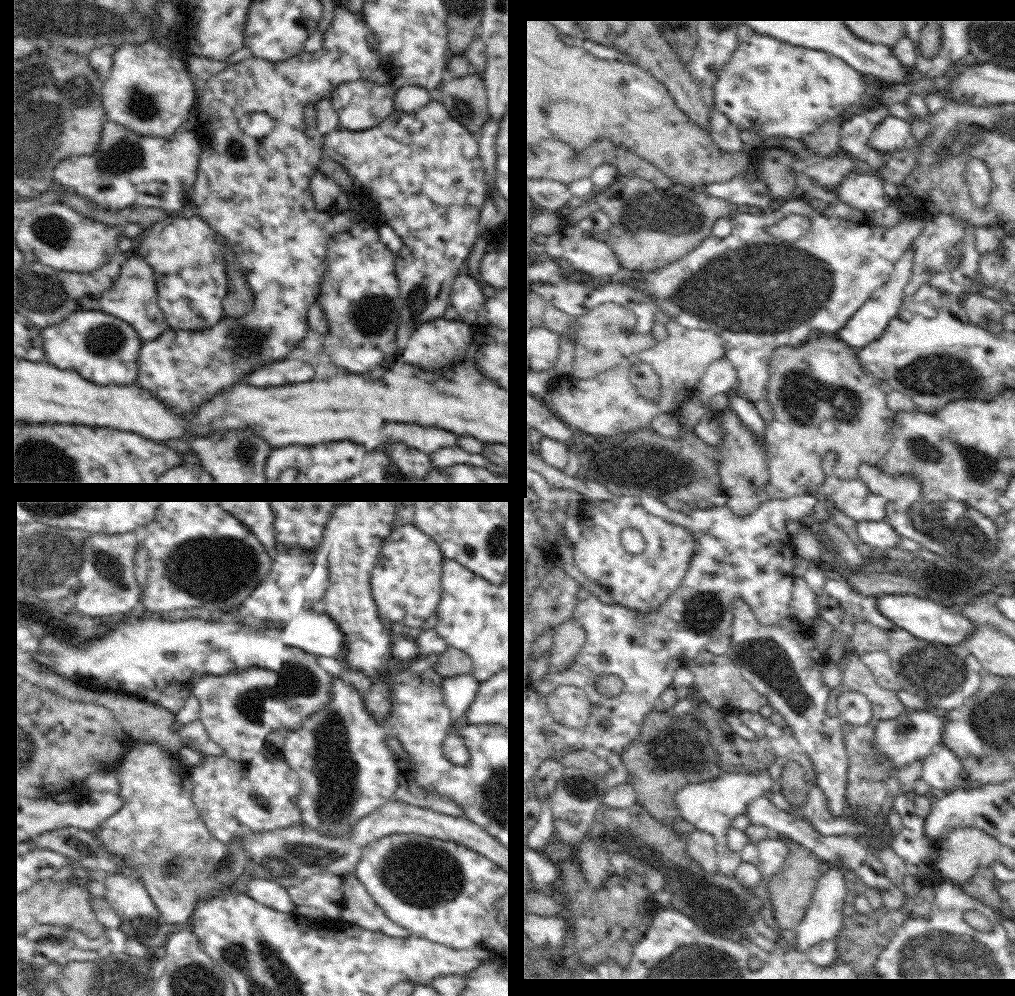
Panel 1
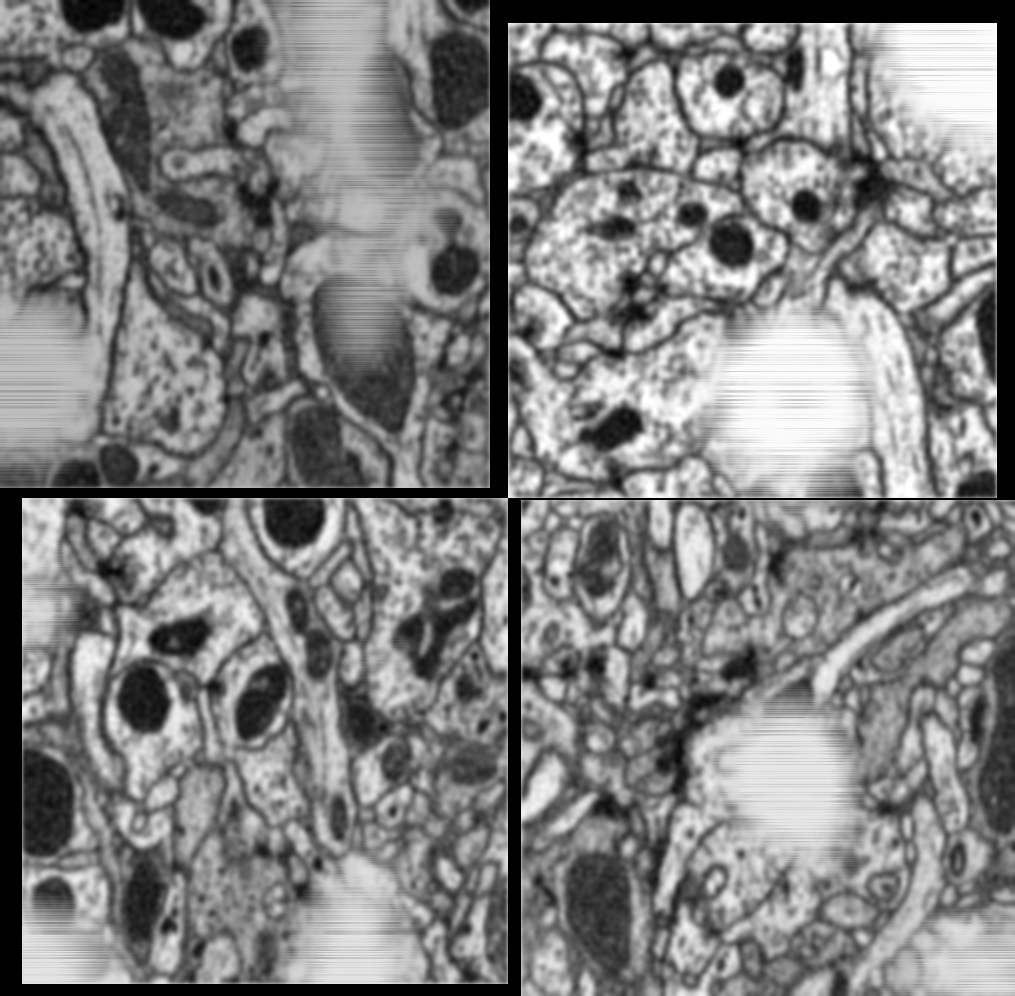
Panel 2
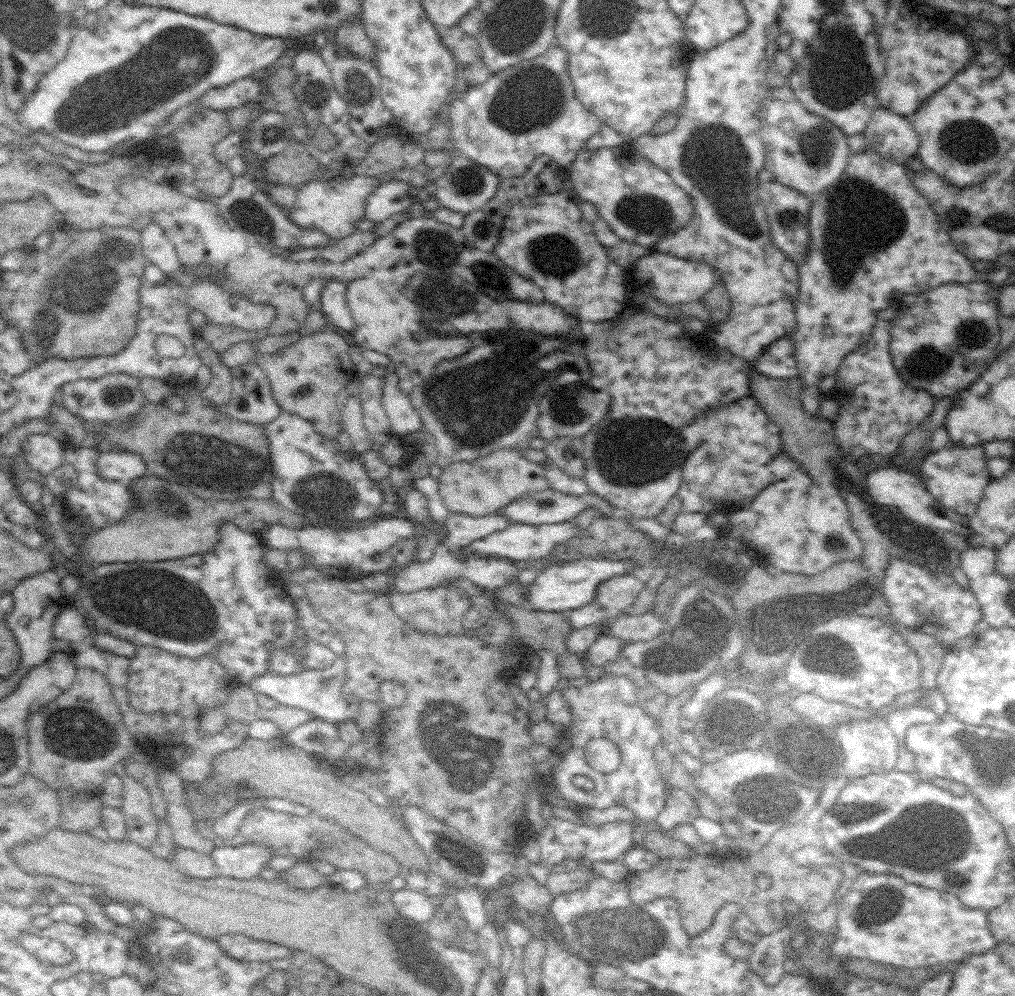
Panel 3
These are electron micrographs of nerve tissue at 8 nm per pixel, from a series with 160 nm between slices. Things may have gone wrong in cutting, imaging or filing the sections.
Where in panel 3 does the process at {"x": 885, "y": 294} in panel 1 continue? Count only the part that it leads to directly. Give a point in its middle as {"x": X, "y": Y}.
{"x": 388, "y": 305}

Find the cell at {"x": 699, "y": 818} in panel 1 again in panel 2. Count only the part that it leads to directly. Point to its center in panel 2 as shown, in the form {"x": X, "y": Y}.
{"x": 952, "y": 803}

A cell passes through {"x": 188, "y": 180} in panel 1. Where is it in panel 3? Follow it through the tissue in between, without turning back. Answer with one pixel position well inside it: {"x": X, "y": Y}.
{"x": 530, "y": 110}

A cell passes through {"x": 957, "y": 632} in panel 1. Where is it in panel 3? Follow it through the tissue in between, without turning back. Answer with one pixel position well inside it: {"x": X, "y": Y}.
{"x": 562, "y": 588}

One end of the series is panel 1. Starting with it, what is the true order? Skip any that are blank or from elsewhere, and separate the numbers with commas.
1, 2, 3

